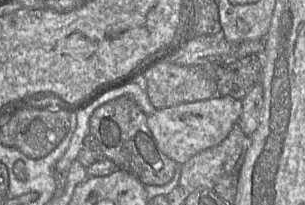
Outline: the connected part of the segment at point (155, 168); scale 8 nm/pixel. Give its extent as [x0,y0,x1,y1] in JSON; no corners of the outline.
[90,96,177,186]

